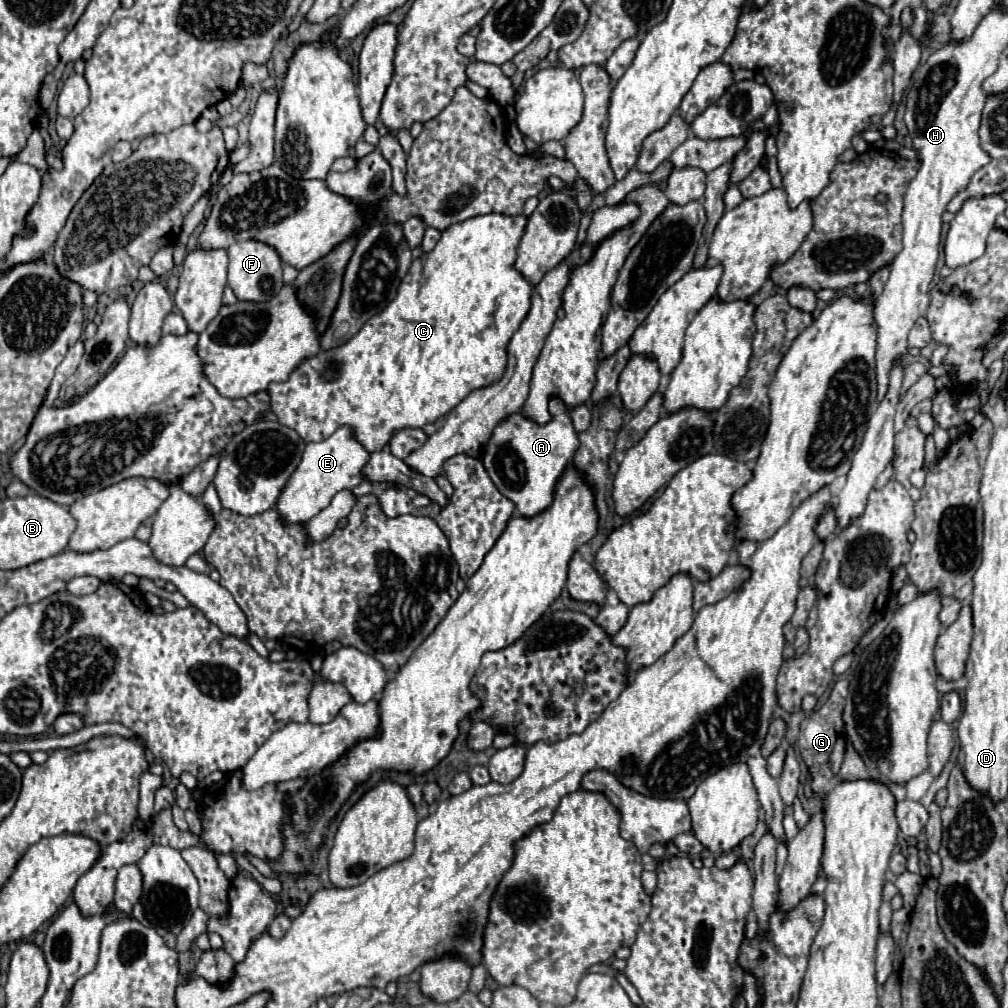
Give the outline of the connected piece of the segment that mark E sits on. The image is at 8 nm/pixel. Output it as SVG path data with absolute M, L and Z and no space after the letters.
M339 427L329 439L319 443L307 443L303 459L295 473L289 477L287 485L283 487L275 509L285 525L305 525L309 523L319 511L323 511L333 495L337 495L343 489L357 487L363 477L361 469L365 461L369 459L369 453L353 439L353 433L349 427Z

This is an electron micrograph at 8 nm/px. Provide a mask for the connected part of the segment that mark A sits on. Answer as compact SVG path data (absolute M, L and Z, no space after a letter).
M551 399L549 411L553 413L553 419L547 425L537 425L525 419L521 413L507 417L493 429L489 445L483 453L483 465L499 493L513 501L517 513L527 519L551 507L557 481L573 463L579 449L577 433L565 405L561 405L557 399Z

